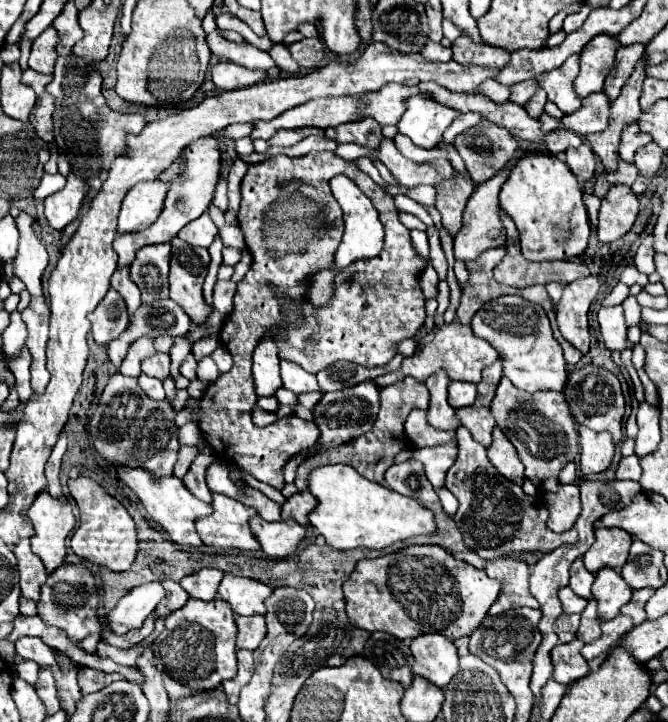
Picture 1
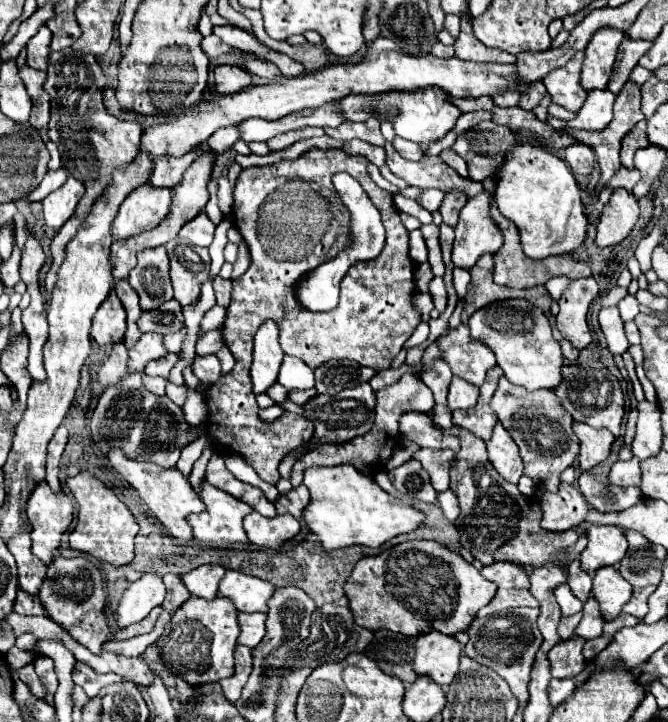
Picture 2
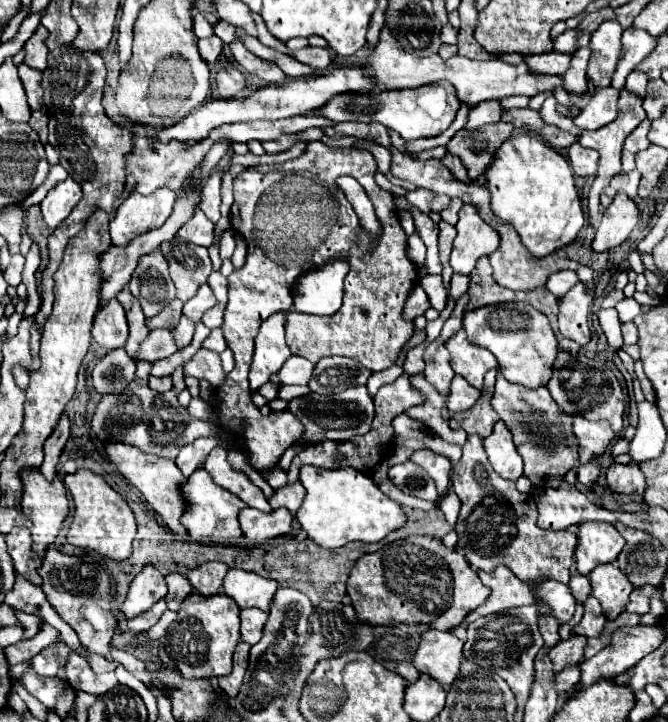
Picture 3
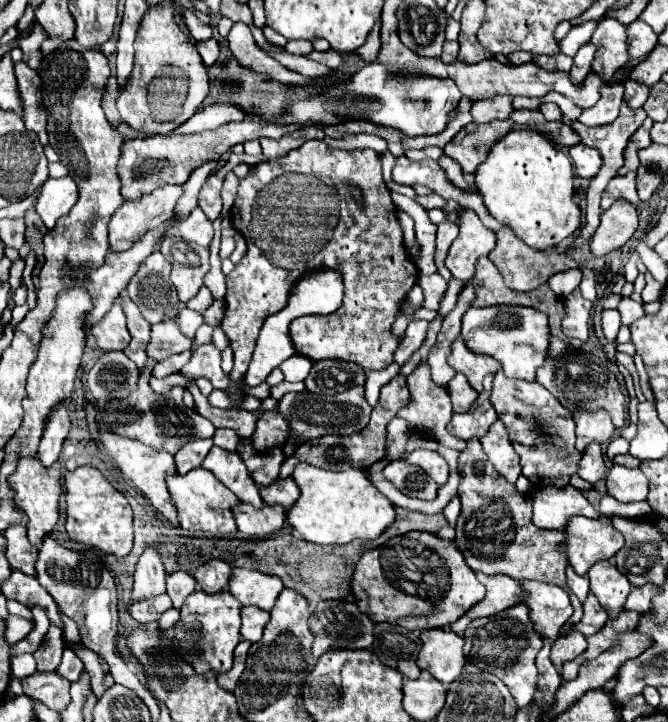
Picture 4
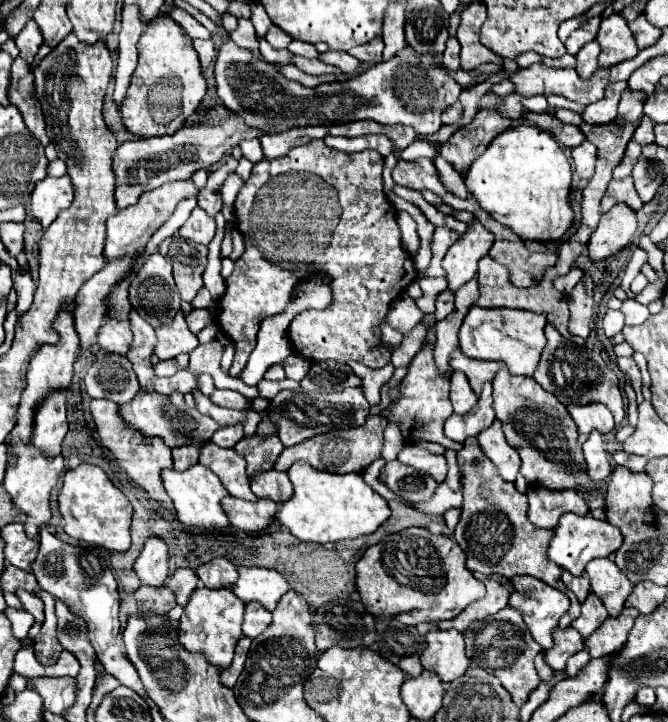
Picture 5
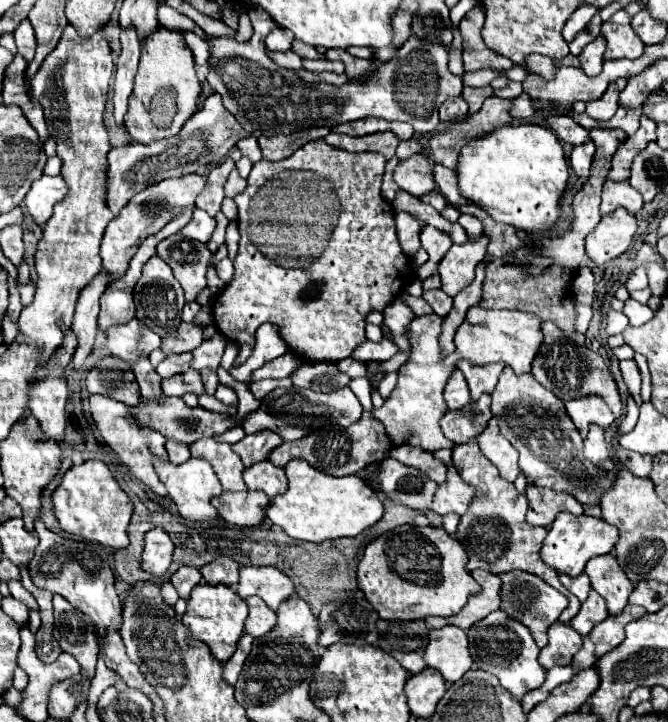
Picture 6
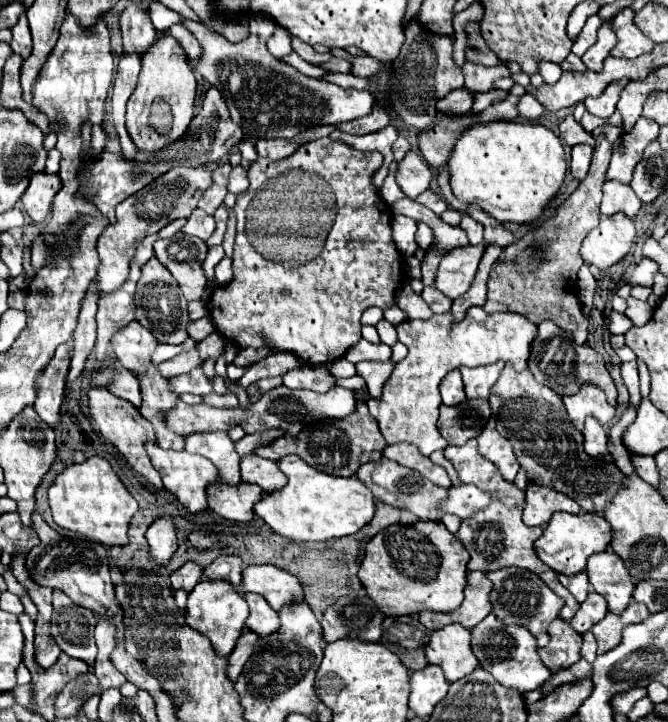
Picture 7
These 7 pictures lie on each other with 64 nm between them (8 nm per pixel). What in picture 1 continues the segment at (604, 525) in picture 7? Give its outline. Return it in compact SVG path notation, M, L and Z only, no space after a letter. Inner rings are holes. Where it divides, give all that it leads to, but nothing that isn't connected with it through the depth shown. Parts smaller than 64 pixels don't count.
M596 528L596 542L584 554L584 566L596 574L602 568L622 568L628 560L632 536L620 528Z

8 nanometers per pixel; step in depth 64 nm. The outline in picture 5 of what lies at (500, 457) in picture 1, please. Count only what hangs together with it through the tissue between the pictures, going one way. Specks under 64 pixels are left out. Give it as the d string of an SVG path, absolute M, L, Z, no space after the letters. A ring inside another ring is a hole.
M494 420L494 424L482 432L478 436L478 442L484 454L496 464L500 476L508 482L514 482L520 470L520 458L518 458L518 452L506 442L500 420Z

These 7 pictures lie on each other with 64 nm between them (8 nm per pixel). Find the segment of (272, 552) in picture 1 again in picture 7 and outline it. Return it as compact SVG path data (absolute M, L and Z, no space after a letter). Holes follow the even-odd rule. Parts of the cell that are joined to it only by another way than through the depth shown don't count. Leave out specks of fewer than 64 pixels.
M218 482L216 488L208 488L208 506L230 522L254 520L254 504L260 502L262 490L256 484L242 482L238 488Z

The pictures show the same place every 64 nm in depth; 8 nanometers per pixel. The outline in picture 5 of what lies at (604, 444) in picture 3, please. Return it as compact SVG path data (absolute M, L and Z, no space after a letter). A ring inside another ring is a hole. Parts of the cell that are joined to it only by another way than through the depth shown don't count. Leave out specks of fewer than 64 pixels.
M604 404L572 406L572 408L568 408L568 412L578 426L578 434L580 434L578 440L580 442L586 442L590 432L594 432L594 430L600 434L608 434L614 428L612 412L608 412L608 408Z

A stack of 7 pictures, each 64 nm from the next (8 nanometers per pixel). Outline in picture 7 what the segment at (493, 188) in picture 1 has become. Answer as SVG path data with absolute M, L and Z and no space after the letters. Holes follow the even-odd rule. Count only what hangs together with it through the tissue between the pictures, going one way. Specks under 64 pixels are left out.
M486 242L476 244L476 246L468 244L468 246L452 248L450 252L446 252L442 262L438 264L436 288L452 300L456 296L462 296L462 292L468 290L474 280L484 248L486 248Z

